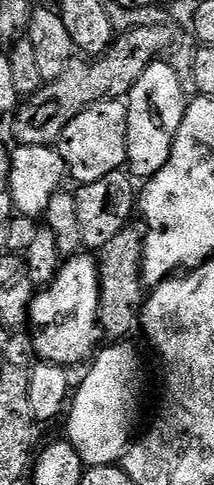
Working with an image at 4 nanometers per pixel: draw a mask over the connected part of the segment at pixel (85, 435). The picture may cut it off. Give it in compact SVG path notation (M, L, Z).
M112 342L107 345L109 348L101 347L97 351L66 412L66 439L90 468L116 464L133 439L132 427L140 412L140 356L135 346L128 343Z

